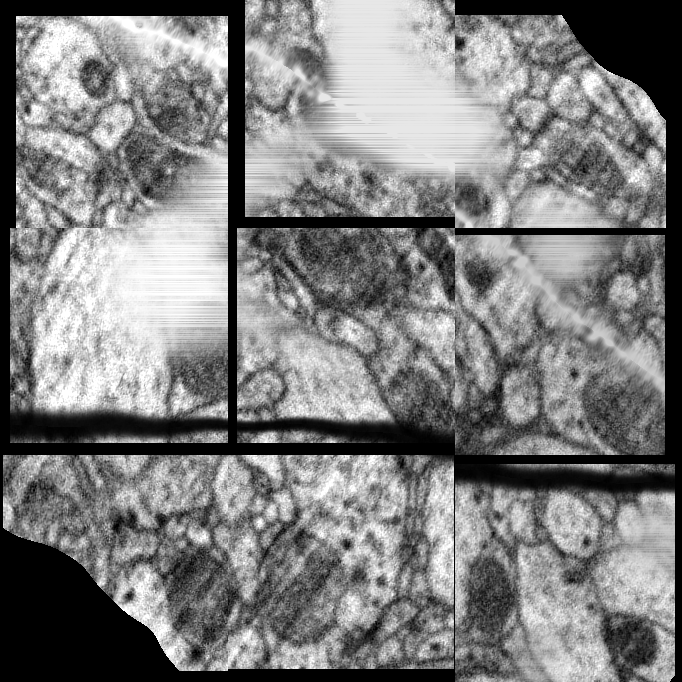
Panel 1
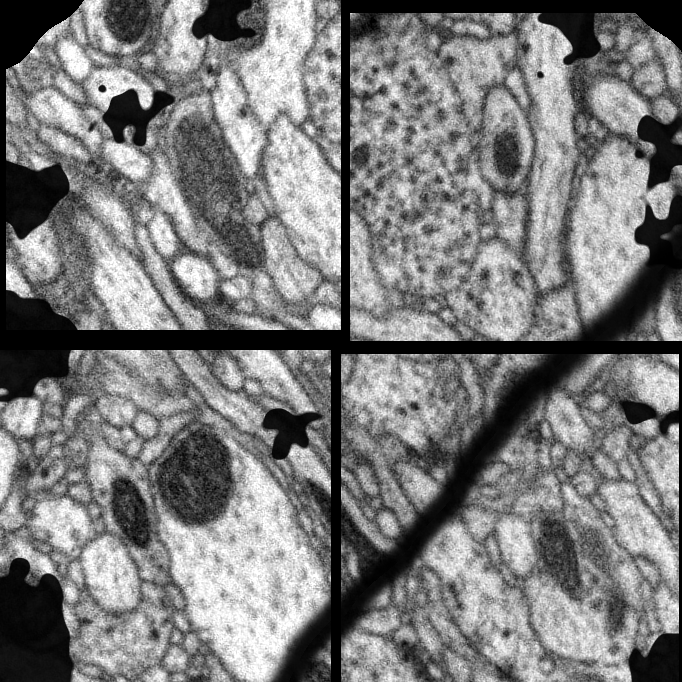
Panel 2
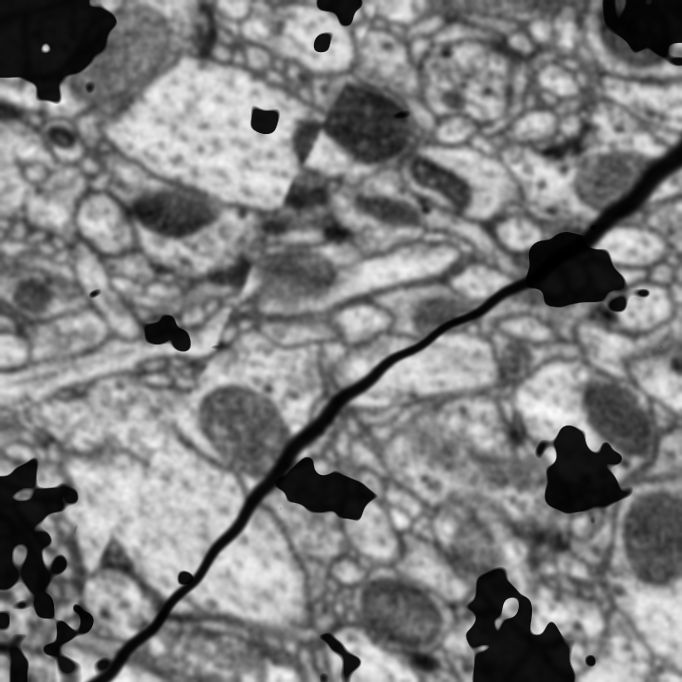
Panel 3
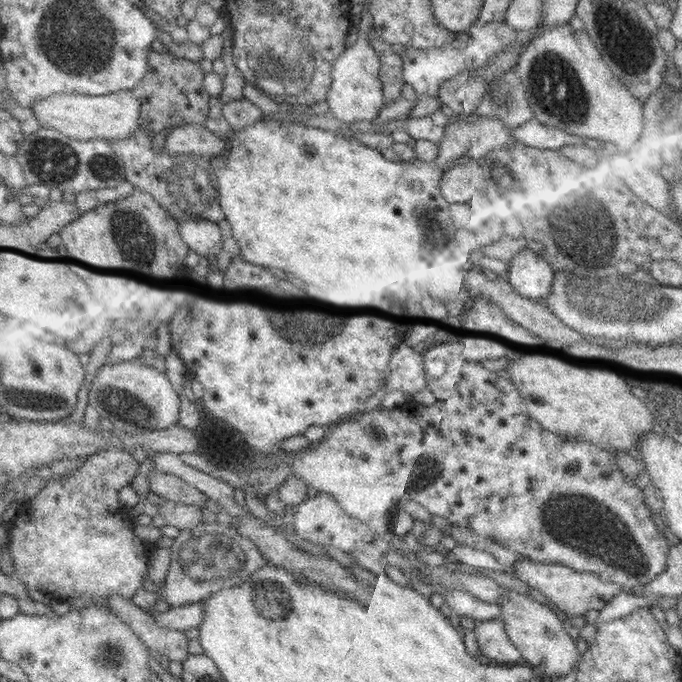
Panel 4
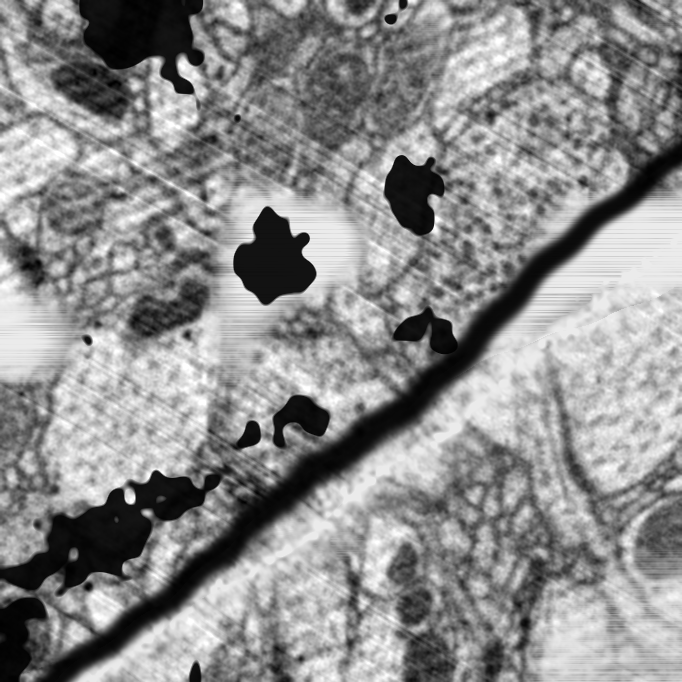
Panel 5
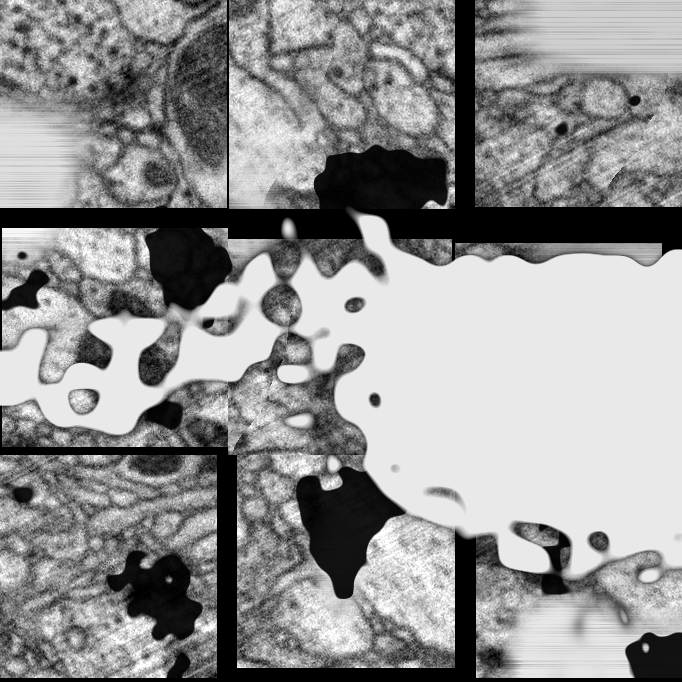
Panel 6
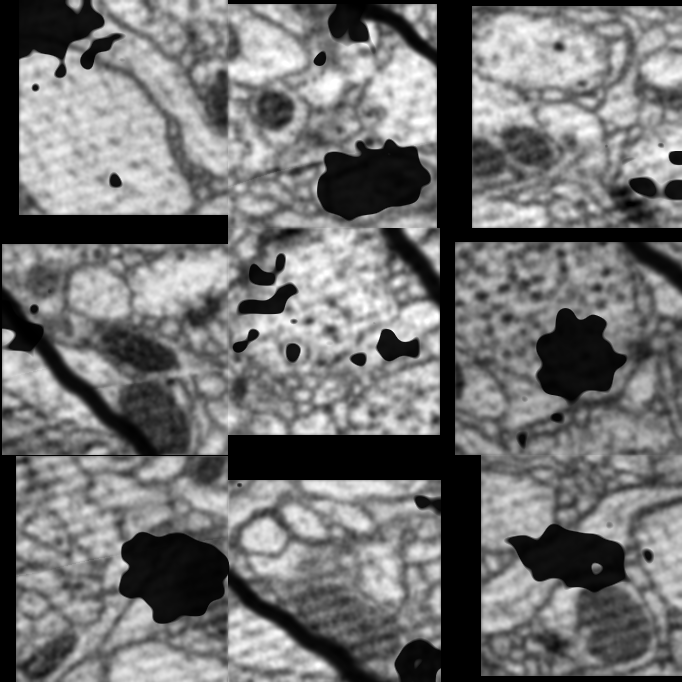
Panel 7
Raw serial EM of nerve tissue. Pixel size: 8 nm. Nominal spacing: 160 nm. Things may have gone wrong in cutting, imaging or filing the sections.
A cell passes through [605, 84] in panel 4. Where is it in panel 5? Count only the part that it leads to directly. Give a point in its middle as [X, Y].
[19, 163]

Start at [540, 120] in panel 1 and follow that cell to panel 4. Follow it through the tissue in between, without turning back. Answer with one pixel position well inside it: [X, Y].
[425, 69]

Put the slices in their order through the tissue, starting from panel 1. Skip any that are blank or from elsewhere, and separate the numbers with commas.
1, 3, 6, 2, 7, 5, 4

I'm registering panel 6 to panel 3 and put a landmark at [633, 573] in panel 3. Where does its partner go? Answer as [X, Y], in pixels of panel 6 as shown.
[181, 114]

